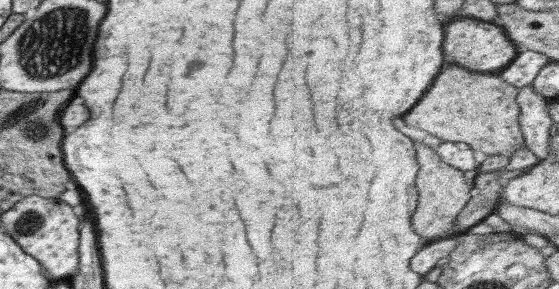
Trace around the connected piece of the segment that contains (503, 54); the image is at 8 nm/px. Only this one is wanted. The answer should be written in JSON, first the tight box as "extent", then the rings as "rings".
{"extent":[446,16,520,72],"rings":[[[461,16],[447,25],[447,31],[446,61],[466,65],[468,69],[474,69],[474,71],[489,72],[505,69],[516,59],[516,55],[520,54],[514,47],[515,43],[512,43],[510,37],[506,35],[507,31],[495,22],[488,23],[478,18]]]}

